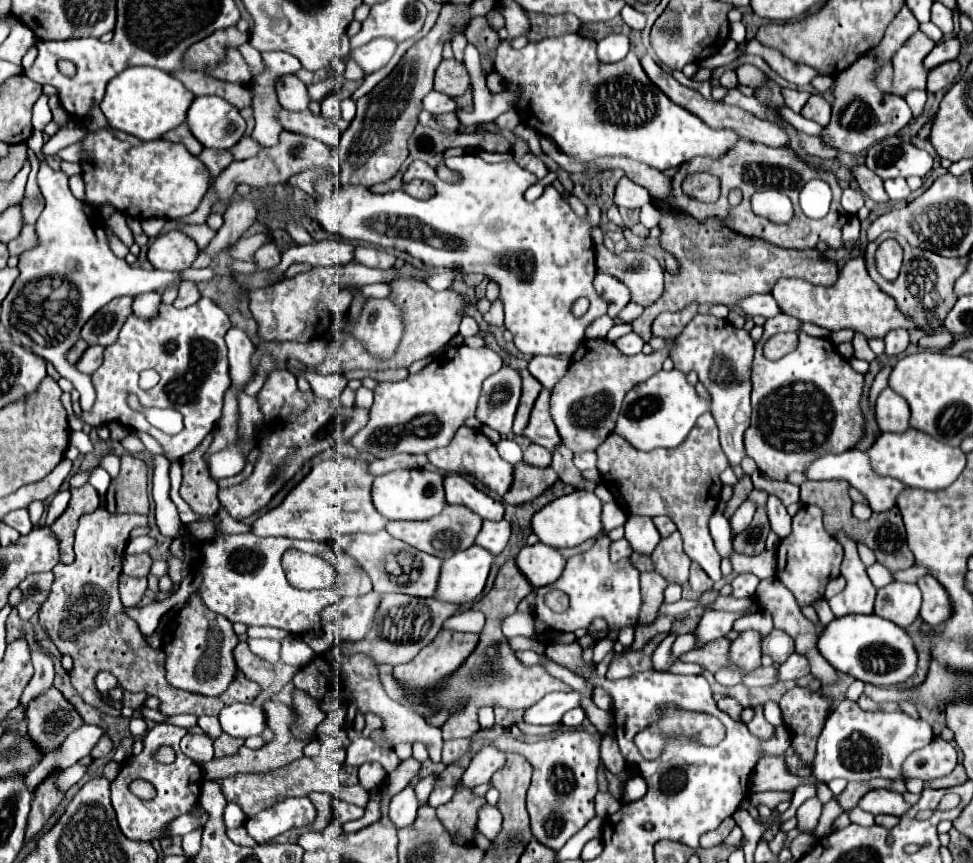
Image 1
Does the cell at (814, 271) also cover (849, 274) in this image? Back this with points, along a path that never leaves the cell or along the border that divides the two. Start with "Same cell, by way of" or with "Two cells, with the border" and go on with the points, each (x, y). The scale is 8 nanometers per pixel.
Two cells, with the border (802, 277), (811, 284), (829, 287), (832, 286), (835, 282), (837, 282), (837, 278), (839, 278), (839, 270)

